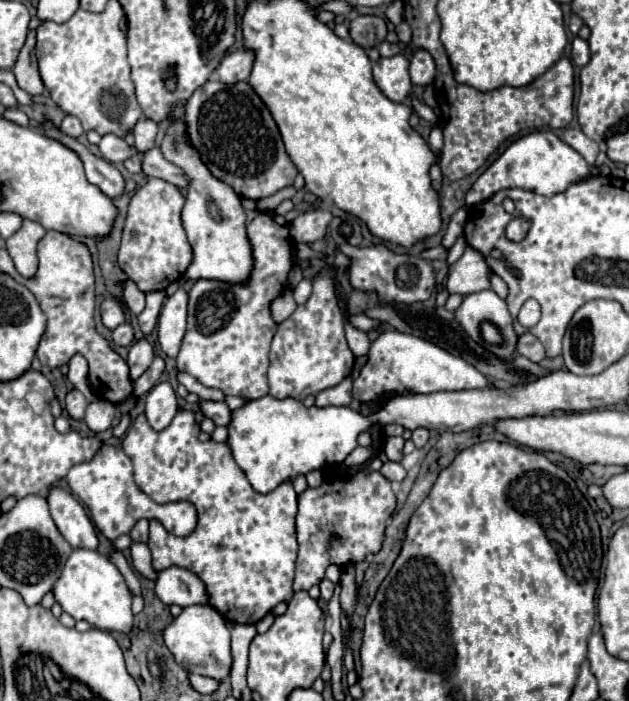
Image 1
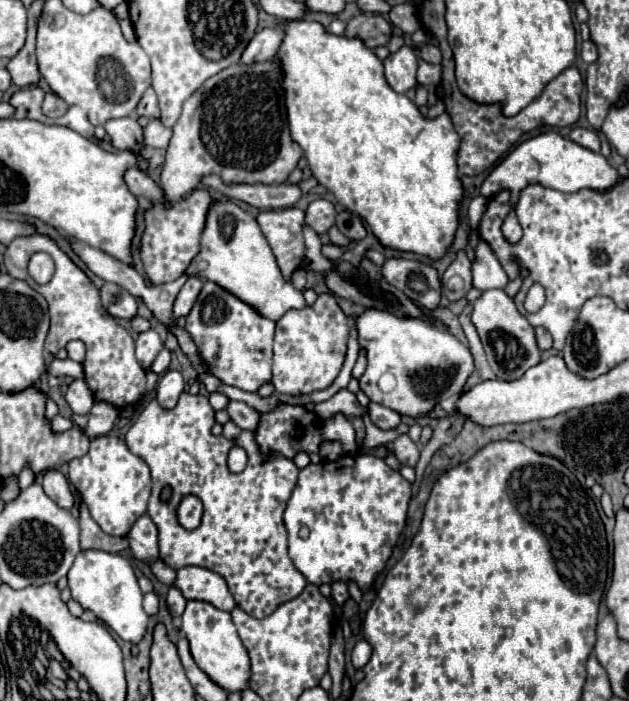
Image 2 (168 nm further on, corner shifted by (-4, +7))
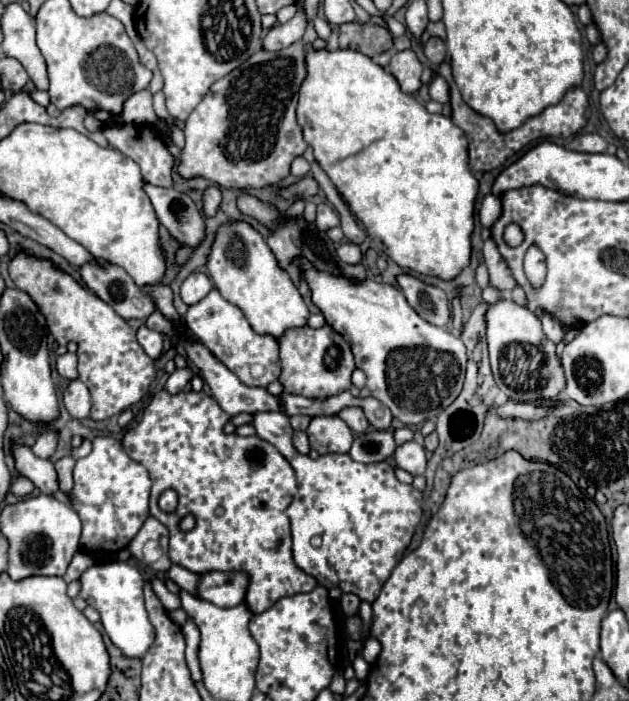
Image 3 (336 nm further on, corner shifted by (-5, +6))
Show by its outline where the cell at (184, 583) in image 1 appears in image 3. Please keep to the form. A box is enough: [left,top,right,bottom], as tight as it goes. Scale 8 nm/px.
[197,571,247,607]

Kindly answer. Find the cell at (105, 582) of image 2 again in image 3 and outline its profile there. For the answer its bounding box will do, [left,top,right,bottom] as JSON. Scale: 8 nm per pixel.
[79,561,155,657]

